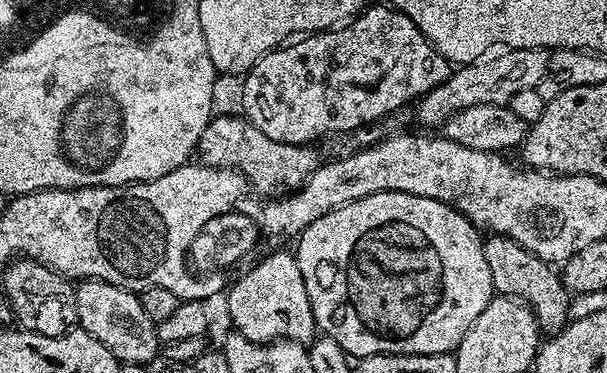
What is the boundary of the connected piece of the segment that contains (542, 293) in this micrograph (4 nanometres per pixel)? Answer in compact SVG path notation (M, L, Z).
M488 236L483 241L483 250L489 263L496 294L525 303L527 309L535 317L540 334L556 335L567 328L569 324L567 312L571 309L572 298L563 286L560 274L556 270L554 273L551 270L554 268L548 262L533 255L529 250L522 249L508 237Z

